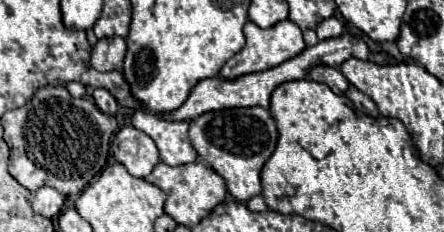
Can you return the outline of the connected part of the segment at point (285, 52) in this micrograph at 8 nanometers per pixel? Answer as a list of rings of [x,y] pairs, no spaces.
[[[289,19],[269,27],[269,29],[261,29],[257,27],[255,23],[247,21],[245,27],[245,47],[235,53],[221,69],[219,77],[225,77],[225,79],[233,79],[233,77],[239,77],[239,75],[245,75],[245,73],[255,73],[255,71],[265,71],[265,69],[271,69],[275,65],[281,65],[283,61],[287,59],[293,59],[295,55],[299,55],[303,49],[305,49],[305,41],[303,41],[303,31]]]

